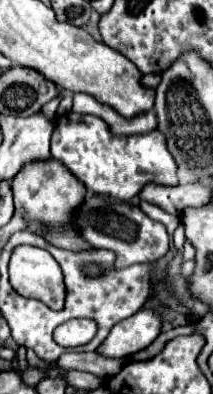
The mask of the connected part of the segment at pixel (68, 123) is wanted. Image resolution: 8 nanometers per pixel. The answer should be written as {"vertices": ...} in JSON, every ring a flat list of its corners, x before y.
{"vertices":[[70,112,56,118,56,128,52,134,52,156,62,160,66,168,74,172,80,182,84,182,86,188,122,202,130,202,148,182,166,186,178,184,176,162,166,148,164,134,158,128,146,134,116,136,102,118]]}

